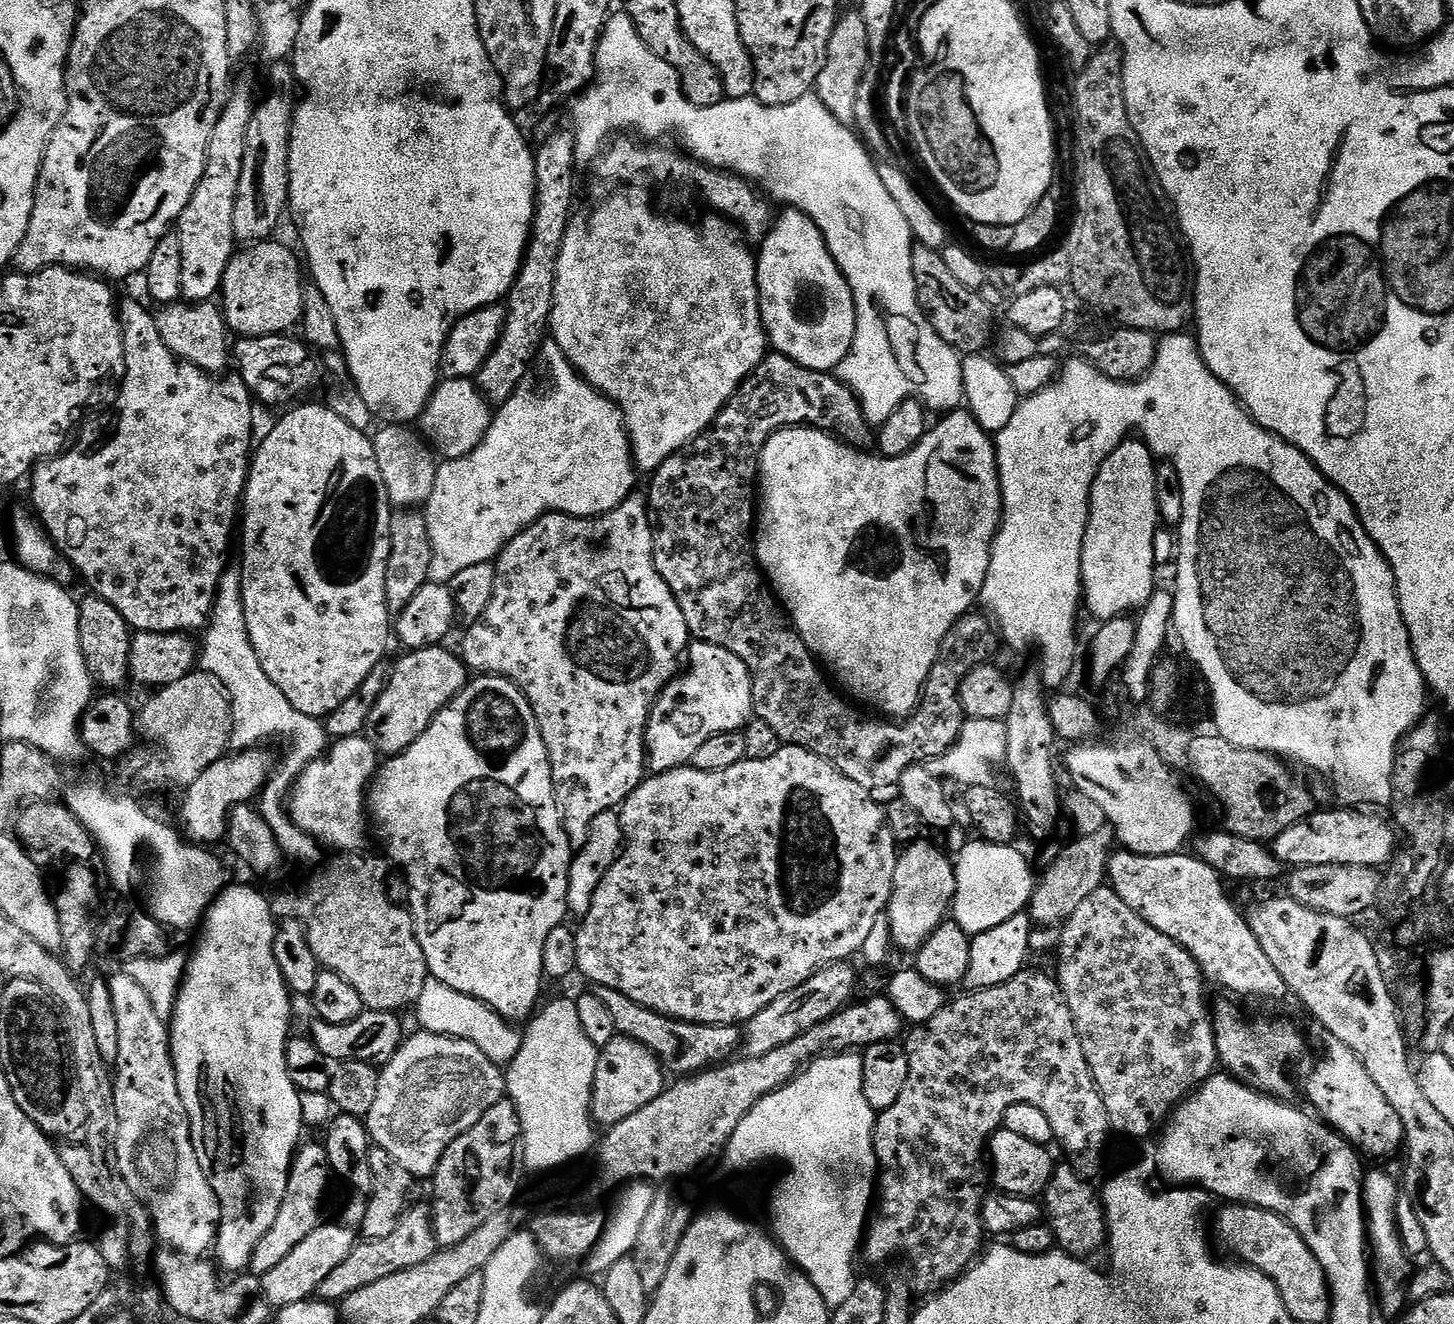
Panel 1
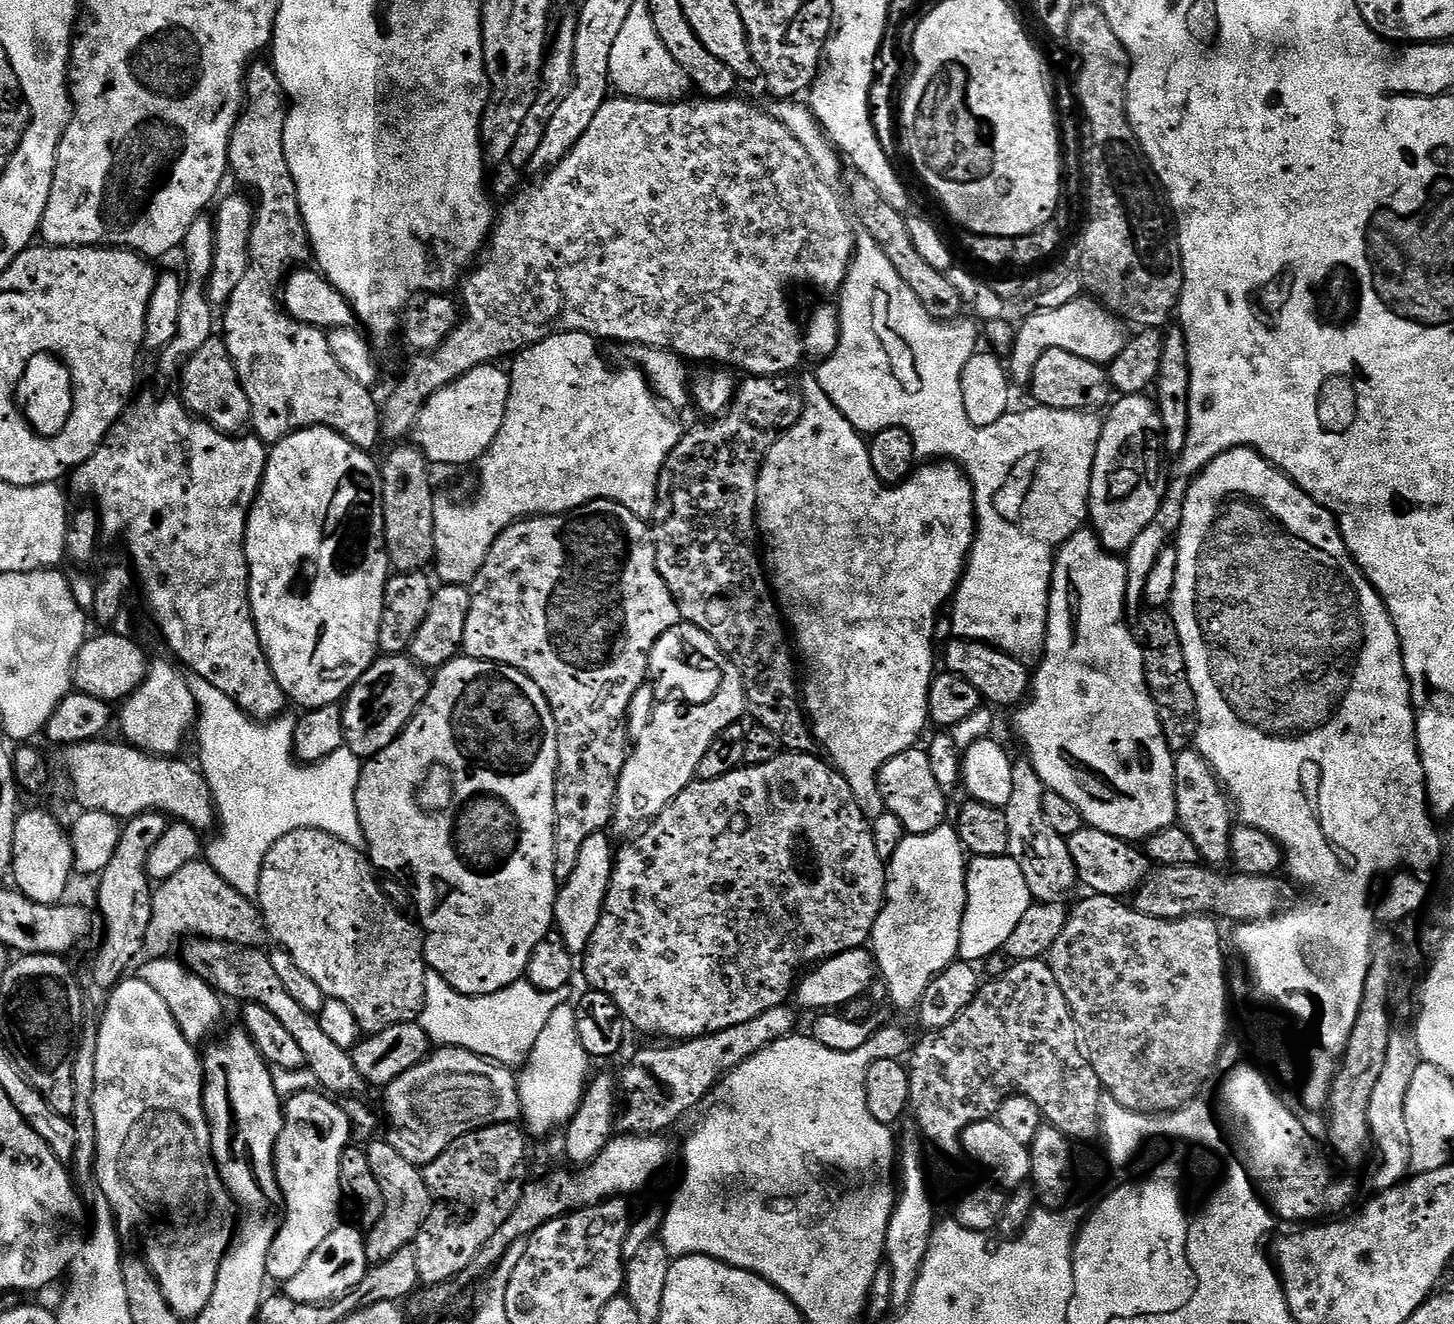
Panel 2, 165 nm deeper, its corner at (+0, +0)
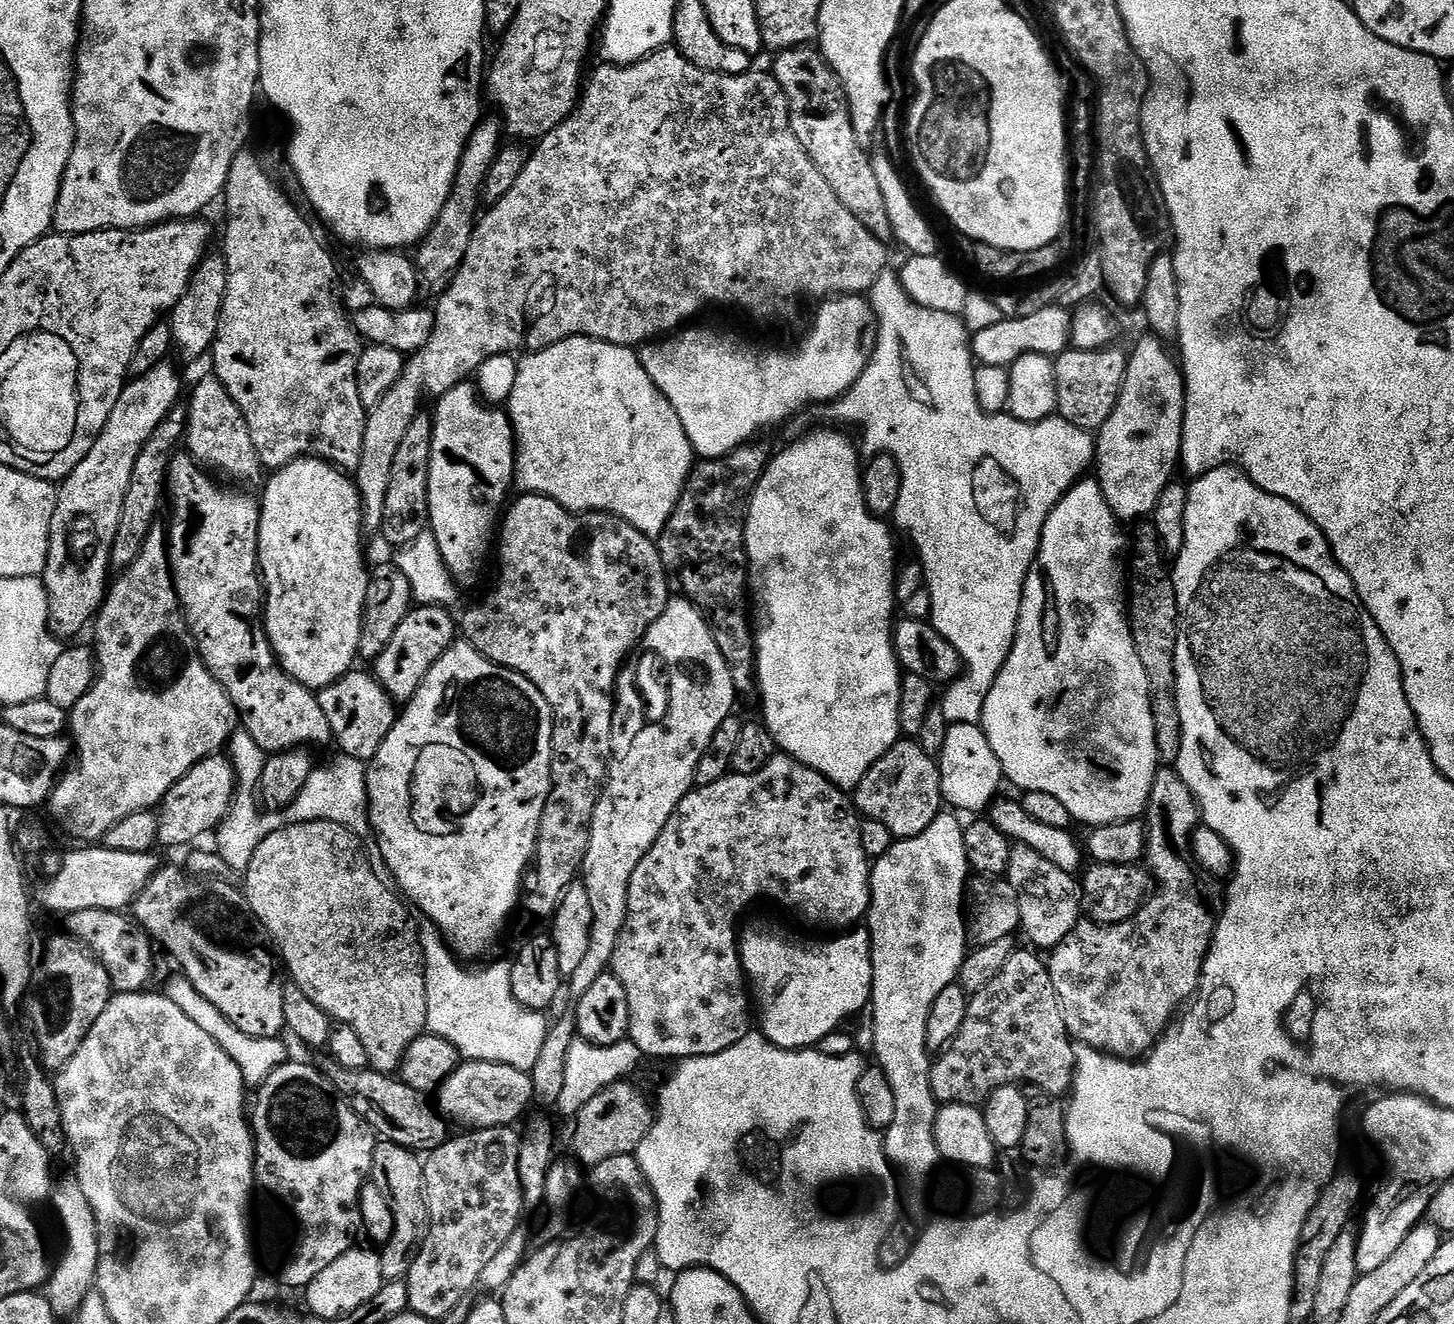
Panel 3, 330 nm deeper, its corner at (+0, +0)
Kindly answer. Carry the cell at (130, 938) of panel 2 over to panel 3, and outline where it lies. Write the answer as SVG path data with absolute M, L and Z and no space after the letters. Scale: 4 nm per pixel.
M217 754L199 760L183 778L179 780L166 794L164 803L159 805L158 815L158 841L161 845L168 844L172 836L204 836L215 833L220 823L226 818L226 814L232 805L232 799L236 796L236 771L231 759L227 755Z

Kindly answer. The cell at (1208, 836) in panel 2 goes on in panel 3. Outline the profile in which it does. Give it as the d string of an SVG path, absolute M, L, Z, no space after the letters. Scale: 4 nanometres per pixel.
M1161 767L1154 778L1146 809L1146 864L1158 887L1126 922L1088 928L1077 926L1057 948L1051 949L1049 956L1052 957L1047 957L1046 963L1054 990L1060 999L1062 1018L1066 1018L1068 1035L1083 1047L1107 1052L1118 1060L1141 1059L1152 1051L1154 1045L1160 1043L1174 1017L1200 988L1202 970L1218 919L1217 913L1208 909L1200 893L1197 869L1190 859L1192 835L1201 820L1200 806L1190 786L1182 782L1175 767Z

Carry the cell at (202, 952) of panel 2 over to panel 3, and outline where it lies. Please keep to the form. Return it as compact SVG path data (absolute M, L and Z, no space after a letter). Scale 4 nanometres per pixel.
M328 1058L322 1064L322 1071L336 1088L345 1102L364 1119L377 1137L394 1142L401 1148L409 1148L417 1154L427 1154L441 1148L450 1139L449 1121L441 1116L435 1107L427 1104L421 1093L415 1092L409 1084L387 1072L377 1072L371 1067L360 1071L346 1070Z

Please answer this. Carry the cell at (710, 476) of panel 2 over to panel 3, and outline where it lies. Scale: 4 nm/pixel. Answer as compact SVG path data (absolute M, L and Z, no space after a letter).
M760 443L743 444L717 460L701 459L689 474L678 506L658 538L669 589L691 600L712 627L714 642L718 642L718 650L722 650L722 658L726 658L730 678L734 678L734 686L741 697L757 691L754 679L756 637L750 619L744 518L748 500L770 459L767 446Z

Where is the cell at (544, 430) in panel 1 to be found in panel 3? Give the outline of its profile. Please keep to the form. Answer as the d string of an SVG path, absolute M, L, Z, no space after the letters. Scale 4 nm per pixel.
M585 336L566 338L554 346L544 348L541 352L530 352L519 357L517 363L517 377L514 381L513 392L510 394L506 411L512 421L512 429L516 431L516 479L515 487L521 493L534 496L549 496L556 500L570 512L609 512L612 516L621 516L630 526L634 526L642 534L659 538L664 532L666 522L674 514L680 501L682 490L686 486L688 476L694 467L694 453L690 438L686 438L686 430L682 430L682 422L674 406L670 406L668 399L654 386L650 374L640 361L640 354L636 348L618 346L610 342L602 342Z

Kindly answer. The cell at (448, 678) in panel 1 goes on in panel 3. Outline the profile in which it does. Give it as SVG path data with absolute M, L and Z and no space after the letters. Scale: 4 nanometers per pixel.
M353 670L344 675L340 680L335 680L330 686L319 689L320 705L322 714L326 714L326 722L330 722L330 730L335 747L340 747L339 751L345 756L353 756L355 760L370 762L378 754L386 734L396 724L398 715L397 705L394 703L392 695L377 682L375 675L371 671L359 672Z

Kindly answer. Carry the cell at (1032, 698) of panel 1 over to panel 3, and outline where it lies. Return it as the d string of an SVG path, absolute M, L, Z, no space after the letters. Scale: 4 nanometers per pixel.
M1016 844L1010 854L1007 883L1016 890L1020 907L1020 928L1028 935L1033 949L1051 950L1081 923L1082 905L1077 877L1066 870L1058 870L1054 862L1042 858L1038 850L1030 850L1024 844Z

